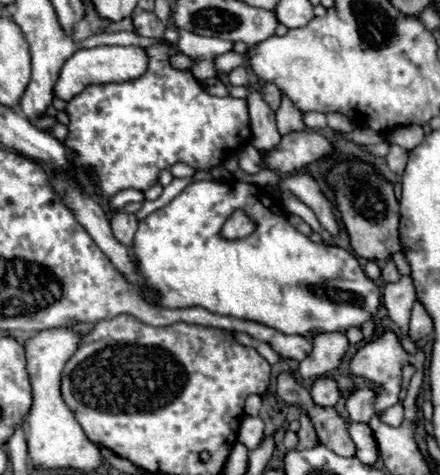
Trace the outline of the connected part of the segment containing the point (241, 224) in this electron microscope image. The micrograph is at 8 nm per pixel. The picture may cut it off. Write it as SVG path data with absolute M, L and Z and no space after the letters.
M236 209L228 221L222 227L222 237L224 239L240 239L240 237L248 237L252 235L256 229L256 225L252 225L252 219L248 217L248 213L244 213L242 209Z

